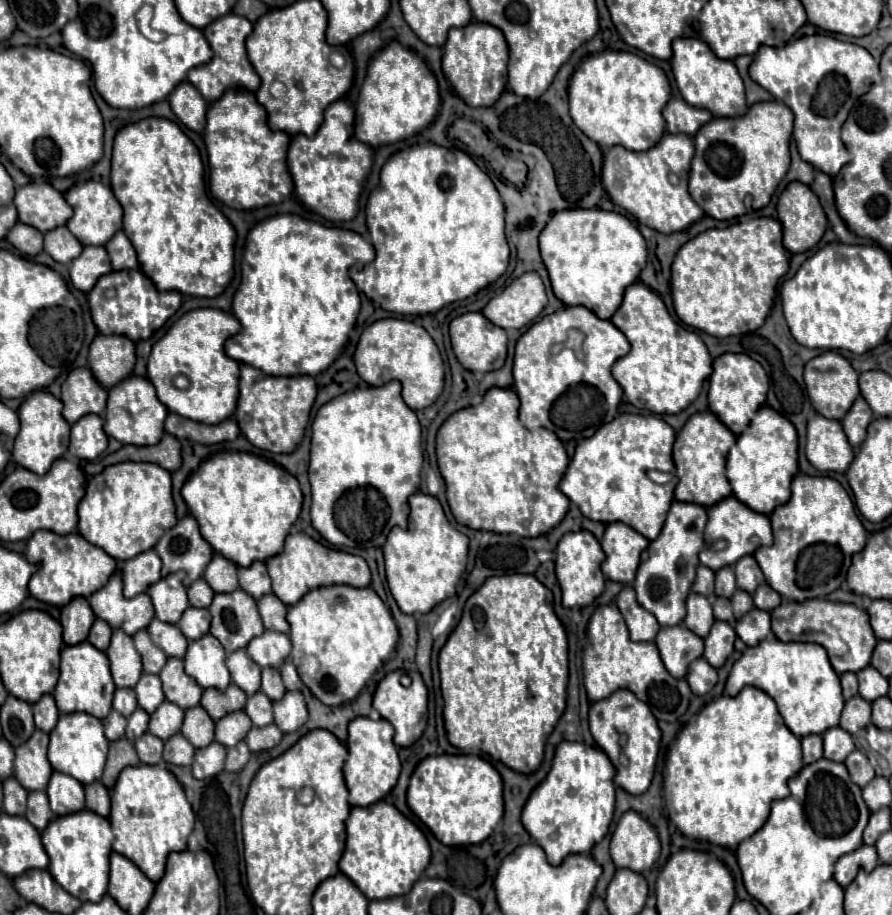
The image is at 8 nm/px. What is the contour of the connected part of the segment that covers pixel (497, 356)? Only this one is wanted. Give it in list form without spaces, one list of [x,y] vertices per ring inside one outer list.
[[[471,311],[455,317],[449,323],[449,337],[451,337],[451,347],[465,369],[487,373],[503,367],[507,357],[507,333],[501,327],[493,325],[489,319],[485,319],[481,313]]]

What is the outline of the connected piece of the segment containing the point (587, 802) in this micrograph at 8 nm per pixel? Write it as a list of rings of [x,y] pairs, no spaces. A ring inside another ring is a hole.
[[[561,741],[547,777],[533,789],[523,809],[523,825],[547,853],[551,865],[559,865],[569,853],[587,855],[609,831],[615,811],[615,769],[605,751],[585,743]]]

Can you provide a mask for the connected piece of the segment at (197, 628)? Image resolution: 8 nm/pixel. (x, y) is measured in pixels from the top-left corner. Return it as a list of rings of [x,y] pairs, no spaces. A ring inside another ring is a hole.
[[[187,607],[179,621],[179,629],[189,641],[203,637],[209,631],[209,611],[197,609],[197,607]]]

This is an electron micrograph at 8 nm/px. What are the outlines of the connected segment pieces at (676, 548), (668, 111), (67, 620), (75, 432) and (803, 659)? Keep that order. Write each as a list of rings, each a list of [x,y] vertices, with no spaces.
[[[673,501],[665,519],[665,525],[657,539],[653,539],[647,547],[645,559],[641,561],[635,577],[635,591],[637,601],[657,617],[657,621],[667,625],[679,625],[685,617],[685,597],[691,591],[691,585],[695,581],[695,569],[699,565],[699,551],[704,548],[721,550],[727,543],[720,540],[720,546],[705,541],[705,523],[707,523],[707,511],[705,507],[697,503],[683,503]]]
[[[681,97],[669,99],[667,107],[663,109],[663,117],[667,121],[669,133],[689,133],[689,137],[693,137],[701,125],[713,119],[707,109],[693,107]]]
[[[75,597],[69,605],[61,607],[61,625],[63,625],[63,641],[67,645],[75,645],[87,639],[87,633],[95,621],[93,611],[85,597]]]
[[[89,413],[71,427],[69,453],[77,459],[97,459],[107,449],[107,435],[103,431],[103,417]]]
[[[765,639],[755,647],[747,647],[741,659],[735,661],[725,693],[737,695],[743,687],[753,685],[775,699],[785,725],[797,735],[805,737],[809,733],[821,735],[825,729],[839,725],[839,715],[843,709],[843,693],[839,685],[839,675],[829,665],[829,657],[821,645],[813,643],[783,643],[779,639]]]

